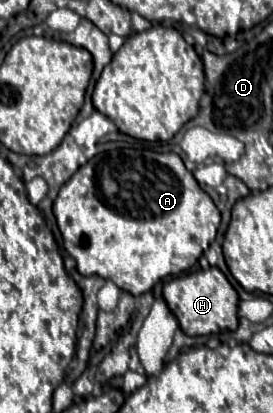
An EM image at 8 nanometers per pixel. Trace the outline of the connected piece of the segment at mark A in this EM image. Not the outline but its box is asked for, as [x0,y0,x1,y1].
[53,151,221,297]

